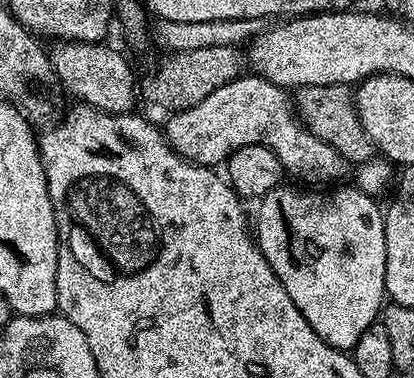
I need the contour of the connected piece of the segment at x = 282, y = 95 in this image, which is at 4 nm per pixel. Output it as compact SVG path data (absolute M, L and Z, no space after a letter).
M255 75L235 77L230 83L218 87L218 91L206 95L206 99L202 99L202 103L189 109L173 112L169 117L172 118L162 125L162 132L168 141L168 146L179 157L184 157L196 165L220 167L227 162L229 155L241 149L243 145L261 145L274 151L274 155L278 155L285 174L292 176L293 173L294 176L301 177L304 180L301 182L308 187L324 187L329 183L339 182L336 180L347 169L350 169L349 162L345 161L338 150L330 147L330 143L318 139L305 127L294 108L294 101L289 90L279 89L277 85L270 83L264 77Z

